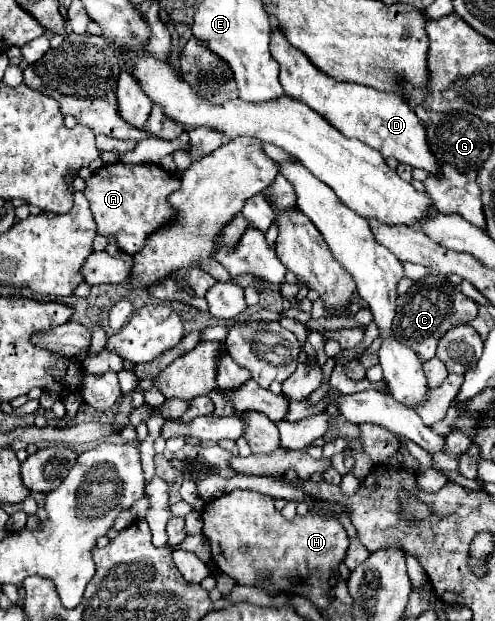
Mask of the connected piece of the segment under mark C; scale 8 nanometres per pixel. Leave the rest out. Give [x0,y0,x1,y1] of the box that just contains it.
[393,274,479,360]

